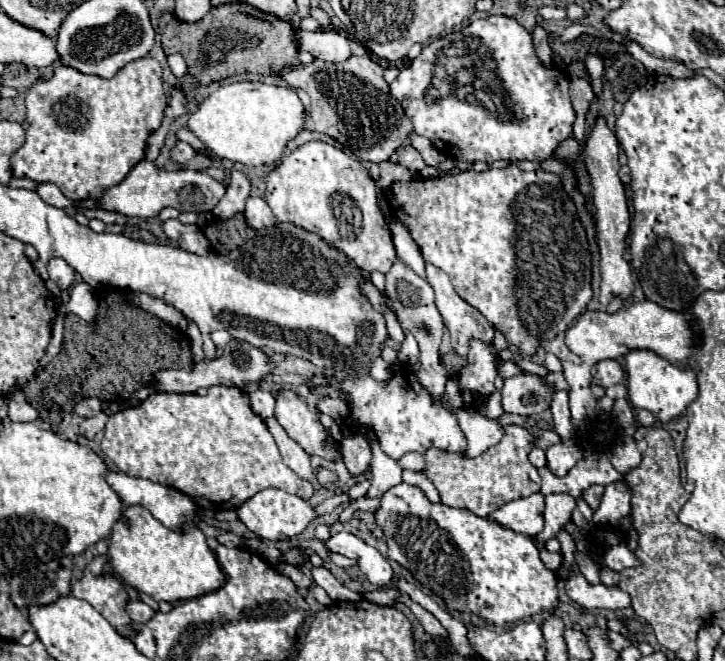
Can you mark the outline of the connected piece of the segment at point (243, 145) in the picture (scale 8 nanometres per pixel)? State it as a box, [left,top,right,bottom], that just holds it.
[188,81,306,167]

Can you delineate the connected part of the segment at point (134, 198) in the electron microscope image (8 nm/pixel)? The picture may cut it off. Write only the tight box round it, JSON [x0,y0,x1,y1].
[98,159,226,219]

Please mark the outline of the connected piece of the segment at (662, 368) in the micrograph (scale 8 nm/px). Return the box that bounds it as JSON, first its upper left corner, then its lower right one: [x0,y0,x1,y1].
[624,349,698,423]

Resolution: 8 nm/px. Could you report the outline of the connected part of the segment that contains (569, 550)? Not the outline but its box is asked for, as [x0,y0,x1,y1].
[556,529,576,567]

